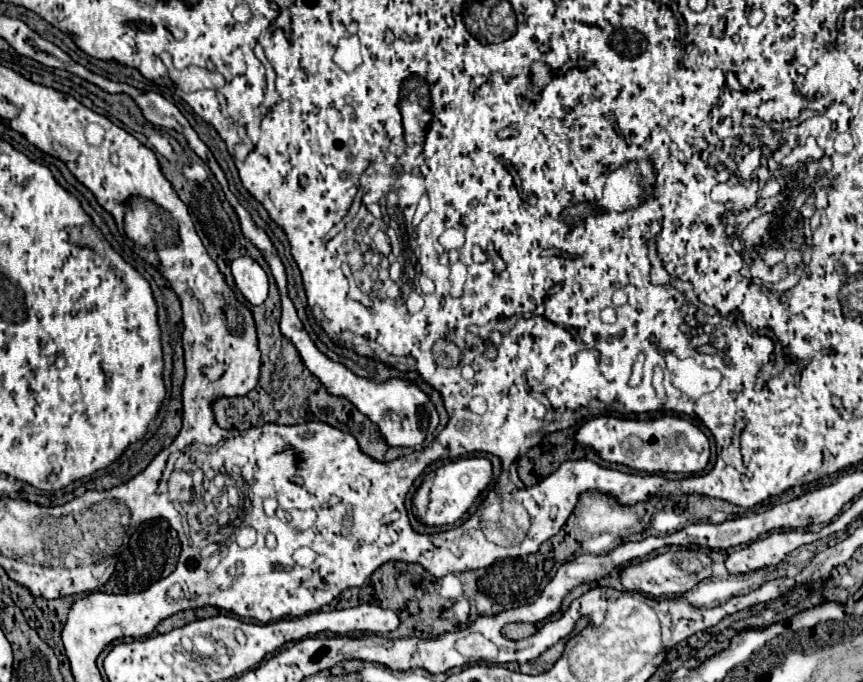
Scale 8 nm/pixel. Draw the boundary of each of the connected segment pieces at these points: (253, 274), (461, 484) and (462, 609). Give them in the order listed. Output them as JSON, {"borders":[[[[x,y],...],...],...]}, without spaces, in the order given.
{"borders":[[[[238,257],[232,263],[232,277],[238,291],[252,305],[262,305],[268,297],[268,277],[264,269],[250,257]]],[[[464,457],[464,459],[456,459],[456,461],[442,465],[436,471],[436,479],[430,489],[430,503],[424,515],[424,523],[426,525],[452,525],[468,511],[468,507],[488,487],[490,481],[492,481],[492,463],[484,457]]],[[[468,600],[458,601],[442,610],[446,619],[452,619],[454,623],[466,623],[470,613]]]]}

